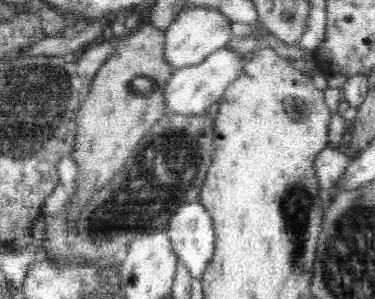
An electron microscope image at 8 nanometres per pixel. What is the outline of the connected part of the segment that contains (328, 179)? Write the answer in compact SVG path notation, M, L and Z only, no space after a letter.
M327 145L317 154L314 164L321 194L330 193L329 189L345 173L349 163L342 148Z

